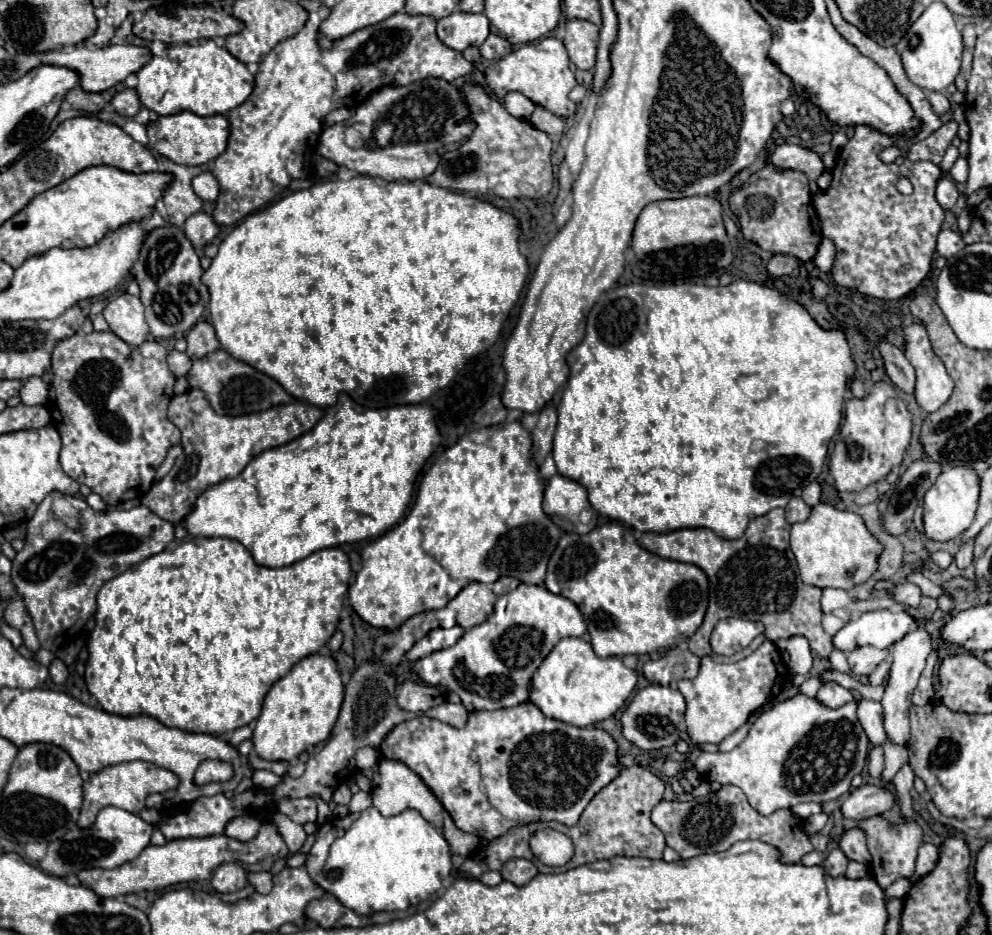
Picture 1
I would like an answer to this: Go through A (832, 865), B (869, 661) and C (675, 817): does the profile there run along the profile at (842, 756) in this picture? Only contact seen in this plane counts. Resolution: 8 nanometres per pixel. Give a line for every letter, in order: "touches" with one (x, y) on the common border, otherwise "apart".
A: apart
B: apart
C: touches (750, 804)

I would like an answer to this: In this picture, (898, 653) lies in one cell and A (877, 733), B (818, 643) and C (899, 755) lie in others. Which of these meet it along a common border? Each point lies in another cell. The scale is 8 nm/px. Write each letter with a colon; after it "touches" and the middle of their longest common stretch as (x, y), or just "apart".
A: touches (883, 720)
B: apart
C: touches (895, 743)

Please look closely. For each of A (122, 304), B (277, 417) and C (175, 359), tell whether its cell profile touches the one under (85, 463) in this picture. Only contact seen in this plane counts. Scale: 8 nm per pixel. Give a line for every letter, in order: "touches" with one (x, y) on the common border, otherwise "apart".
A: touches (125, 341)
B: touches (171, 421)
C: touches (168, 366)

